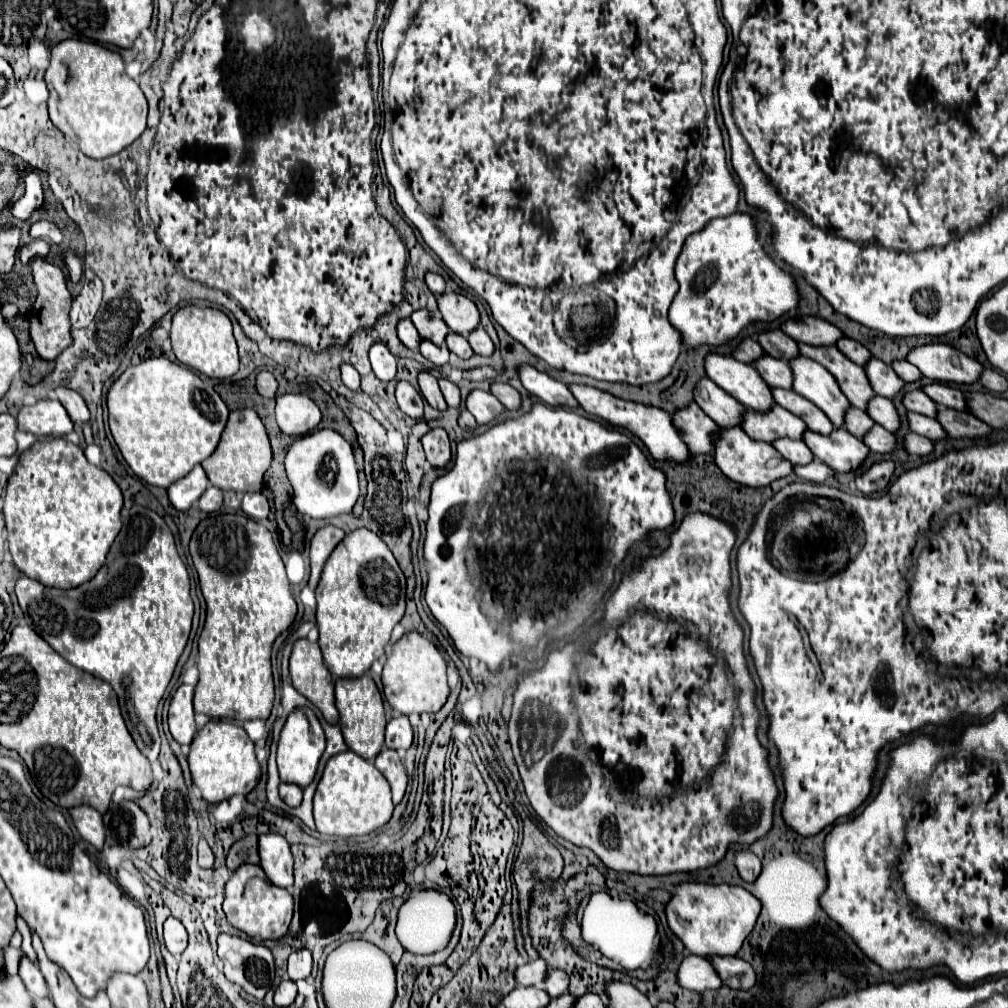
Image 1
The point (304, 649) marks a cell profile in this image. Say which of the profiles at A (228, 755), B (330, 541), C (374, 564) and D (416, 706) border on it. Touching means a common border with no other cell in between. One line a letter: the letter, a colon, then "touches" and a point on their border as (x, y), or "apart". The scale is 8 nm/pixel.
A: apart
B: apart
C: touches (324, 661)
D: apart

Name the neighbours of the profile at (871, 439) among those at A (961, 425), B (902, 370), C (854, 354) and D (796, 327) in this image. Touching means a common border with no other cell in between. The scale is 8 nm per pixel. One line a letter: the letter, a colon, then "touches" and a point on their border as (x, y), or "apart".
A: apart
B: apart
C: apart
D: apart

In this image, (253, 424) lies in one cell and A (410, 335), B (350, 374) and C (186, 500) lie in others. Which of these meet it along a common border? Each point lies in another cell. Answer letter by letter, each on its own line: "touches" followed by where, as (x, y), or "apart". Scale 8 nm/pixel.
A: apart
B: apart
C: touches (206, 473)

